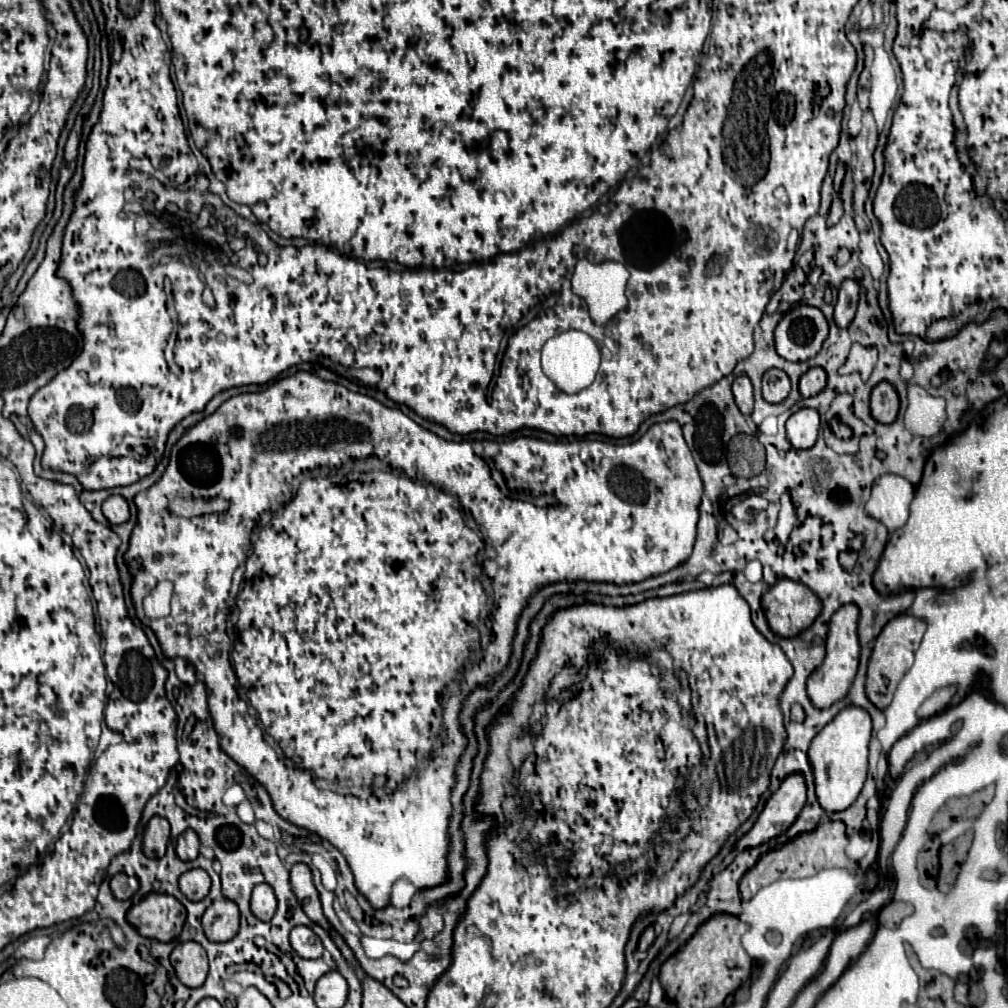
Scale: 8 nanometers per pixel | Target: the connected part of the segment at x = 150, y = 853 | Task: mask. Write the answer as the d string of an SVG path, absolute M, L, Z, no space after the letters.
M152 817L144 831L142 851L146 857L164 857L170 839L170 823L164 817Z

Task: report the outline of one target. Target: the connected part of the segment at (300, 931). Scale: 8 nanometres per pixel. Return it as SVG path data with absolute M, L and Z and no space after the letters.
M302 925L292 929L290 945L304 959L320 959L324 953L324 945L316 937L316 933L310 927L302 927Z

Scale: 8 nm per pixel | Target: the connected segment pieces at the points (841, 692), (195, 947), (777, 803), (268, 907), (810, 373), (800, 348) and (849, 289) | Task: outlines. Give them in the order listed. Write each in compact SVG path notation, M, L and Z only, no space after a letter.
M854 603L842 605L830 619L830 631L826 639L826 659L824 663L808 677L808 697L818 709L826 709L838 699L844 699L854 677L858 671L858 657L860 657L860 641L858 641L858 619L860 609Z
M186 941L176 945L170 955L170 963L176 971L176 977L186 987L200 987L208 975L208 957L200 943Z
M790 773L778 791L768 799L764 811L760 813L758 821L746 833L736 847L746 849L746 847L756 847L788 829L792 821L796 821L800 809L804 807L804 797L806 797L806 781L800 777L800 773Z
M260 883L260 885L254 887L250 907L252 907L252 913L258 919L270 921L274 917L274 913L276 913L276 905L278 905L278 901L276 901L276 895L272 893L272 887L270 885Z
M812 367L800 377L800 393L802 393L802 397L818 395L824 389L824 385L826 385L826 371L820 369L820 367Z
M800 305L788 311L776 327L776 351L788 361L814 357L828 335L828 323L820 309Z
M846 279L838 293L838 303L834 309L834 321L838 327L848 327L856 315L858 309L858 295L860 285L856 279Z

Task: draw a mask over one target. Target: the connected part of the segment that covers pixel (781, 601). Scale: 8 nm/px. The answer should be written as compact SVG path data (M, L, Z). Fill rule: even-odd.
M780 579L762 595L762 609L776 635L796 637L814 623L822 603L806 585Z

